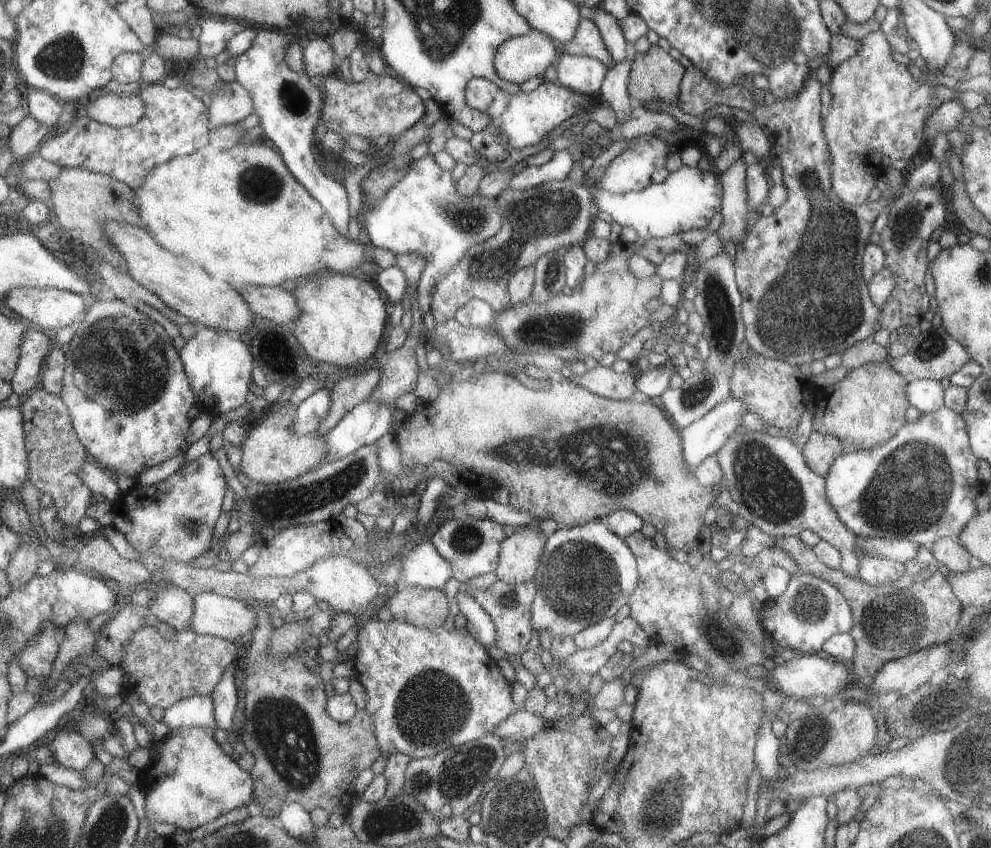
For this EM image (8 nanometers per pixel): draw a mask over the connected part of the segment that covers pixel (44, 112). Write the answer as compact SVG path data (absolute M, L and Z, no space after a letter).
M30 89L27 96L27 116L32 116L43 126L51 126L59 122L63 114L63 102L46 90Z

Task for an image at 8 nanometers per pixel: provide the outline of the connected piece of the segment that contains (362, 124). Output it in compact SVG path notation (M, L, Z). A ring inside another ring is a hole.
M371 72L363 82L349 83L340 76L331 76L320 83L325 97L321 120L342 138L360 136L371 140L383 135L397 138L417 125L427 112L425 100L415 92L415 87L392 72L381 76Z

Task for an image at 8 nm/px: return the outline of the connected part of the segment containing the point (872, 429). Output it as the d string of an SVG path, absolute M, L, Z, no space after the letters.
M883 361L862 364L827 388L813 387L811 395L816 408L811 417L812 432L835 436L843 453L871 450L887 442L905 423L904 412L909 405L905 398L907 383Z

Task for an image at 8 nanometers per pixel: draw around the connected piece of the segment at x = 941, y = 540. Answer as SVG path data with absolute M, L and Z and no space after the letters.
M937 537L929 545L938 566L945 566L949 573L966 573L971 570L970 556L954 538Z

